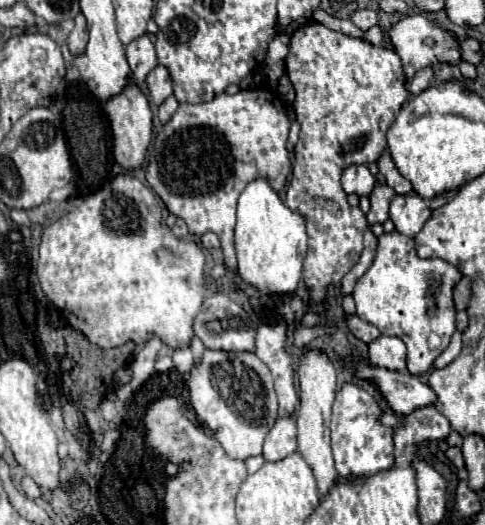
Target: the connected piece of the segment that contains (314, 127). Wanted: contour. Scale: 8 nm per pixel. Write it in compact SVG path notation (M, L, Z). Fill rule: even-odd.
M307 22L293 32L285 68L297 94L293 106L301 124L299 142L295 144L293 178L285 196L285 204L305 218L309 248L303 264L303 282L309 290L309 298L315 304L321 304L323 310L327 310L327 288L341 280L347 270L351 270L359 262L359 256L363 252L363 230L367 226L365 214L361 210L351 210L347 194L341 188L341 174L347 166L371 164L379 160L379 154L387 148L385 134L395 122L401 104L409 98L409 92L405 88L401 60L395 50L367 44L361 38L333 32L323 24L313 22Z

